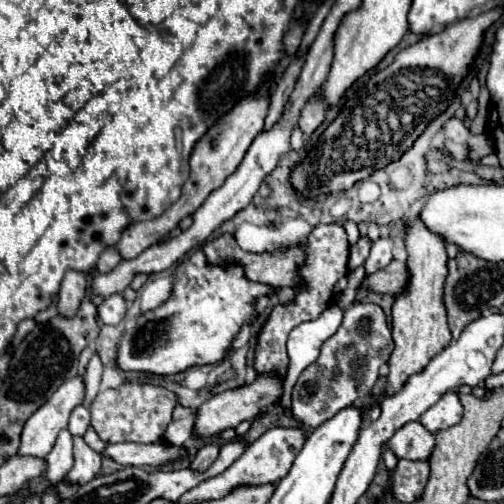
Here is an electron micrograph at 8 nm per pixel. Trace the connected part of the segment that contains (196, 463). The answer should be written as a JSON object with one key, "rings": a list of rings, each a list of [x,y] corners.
{"rings":[[[205,445],[205,447],[195,455],[195,459],[191,461],[189,469],[191,469],[191,471],[205,471],[205,469],[211,467],[211,463],[217,459],[217,455],[219,455],[219,449],[217,449],[215,445]]]}

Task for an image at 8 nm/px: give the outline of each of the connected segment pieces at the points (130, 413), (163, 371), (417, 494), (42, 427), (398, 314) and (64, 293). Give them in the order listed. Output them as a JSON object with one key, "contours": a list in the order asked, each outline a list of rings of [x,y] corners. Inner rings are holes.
{"contours":[[[[123,383],[119,389],[99,391],[91,405],[91,427],[105,443],[155,443],[161,441],[165,433],[165,423],[169,423],[169,415],[177,399],[165,387],[155,385],[139,385],[139,383]]],[[[197,249],[179,263],[177,277],[173,281],[173,293],[171,297],[157,309],[147,311],[139,315],[135,321],[131,321],[123,333],[123,339],[119,343],[117,351],[117,367],[121,371],[143,371],[143,373],[155,373],[155,375],[175,375],[195,365],[207,365],[207,363],[219,363],[227,355],[227,349],[237,335],[237,331],[249,323],[255,313],[255,299],[269,295],[273,289],[263,283],[253,283],[243,275],[241,265],[231,267],[215,267],[209,265],[203,251]]],[[[399,459],[397,467],[391,473],[389,493],[399,503],[413,503],[421,499],[427,477],[429,477],[429,467],[423,467],[419,461]]],[[[77,377],[77,379],[69,379],[65,381],[55,393],[53,397],[41,405],[27,421],[25,421],[25,427],[23,427],[23,433],[21,433],[21,445],[19,445],[19,451],[17,455],[21,457],[39,457],[39,459],[45,459],[49,455],[49,451],[53,449],[55,445],[55,439],[59,435],[61,429],[67,427],[67,421],[69,421],[69,415],[71,411],[83,401],[83,395],[85,395],[85,389],[83,389],[83,379]]],[[[417,219],[409,225],[403,239],[409,251],[407,267],[411,277],[405,291],[399,297],[395,297],[395,303],[393,303],[391,333],[393,333],[395,349],[389,357],[389,375],[387,375],[387,387],[385,387],[387,395],[399,393],[401,387],[407,383],[407,379],[415,373],[421,373],[427,367],[427,363],[437,353],[441,353],[451,341],[445,305],[441,303],[441,287],[447,275],[445,243],[441,243],[441,239],[437,239],[437,235],[433,235],[427,227],[421,227]]],[[[67,271],[65,279],[61,283],[59,299],[57,299],[59,315],[63,315],[67,319],[75,317],[85,295],[87,295],[87,277],[77,271]]]]}

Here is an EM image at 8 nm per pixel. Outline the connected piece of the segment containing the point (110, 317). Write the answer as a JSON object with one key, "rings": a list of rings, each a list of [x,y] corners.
{"rings":[[[109,295],[97,305],[97,313],[105,325],[117,325],[127,313],[127,303],[121,295]]]}

